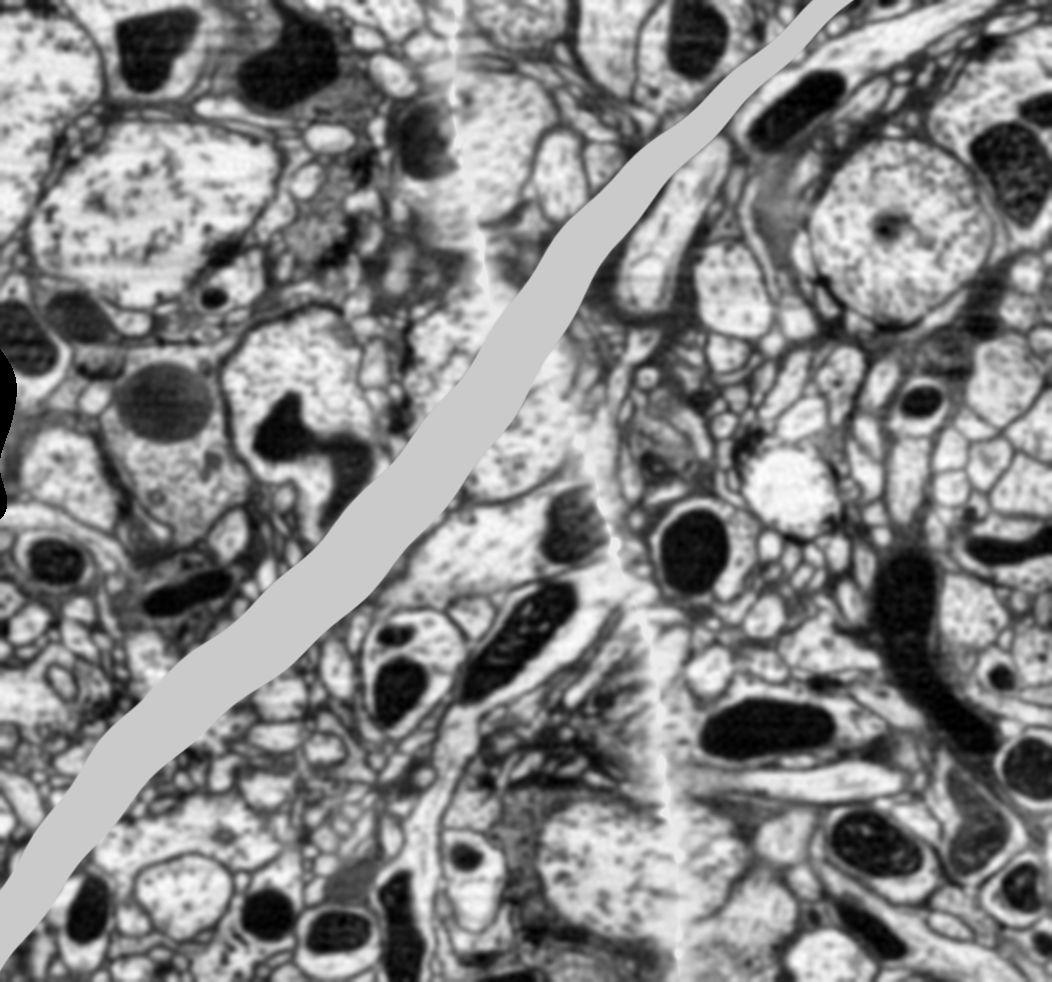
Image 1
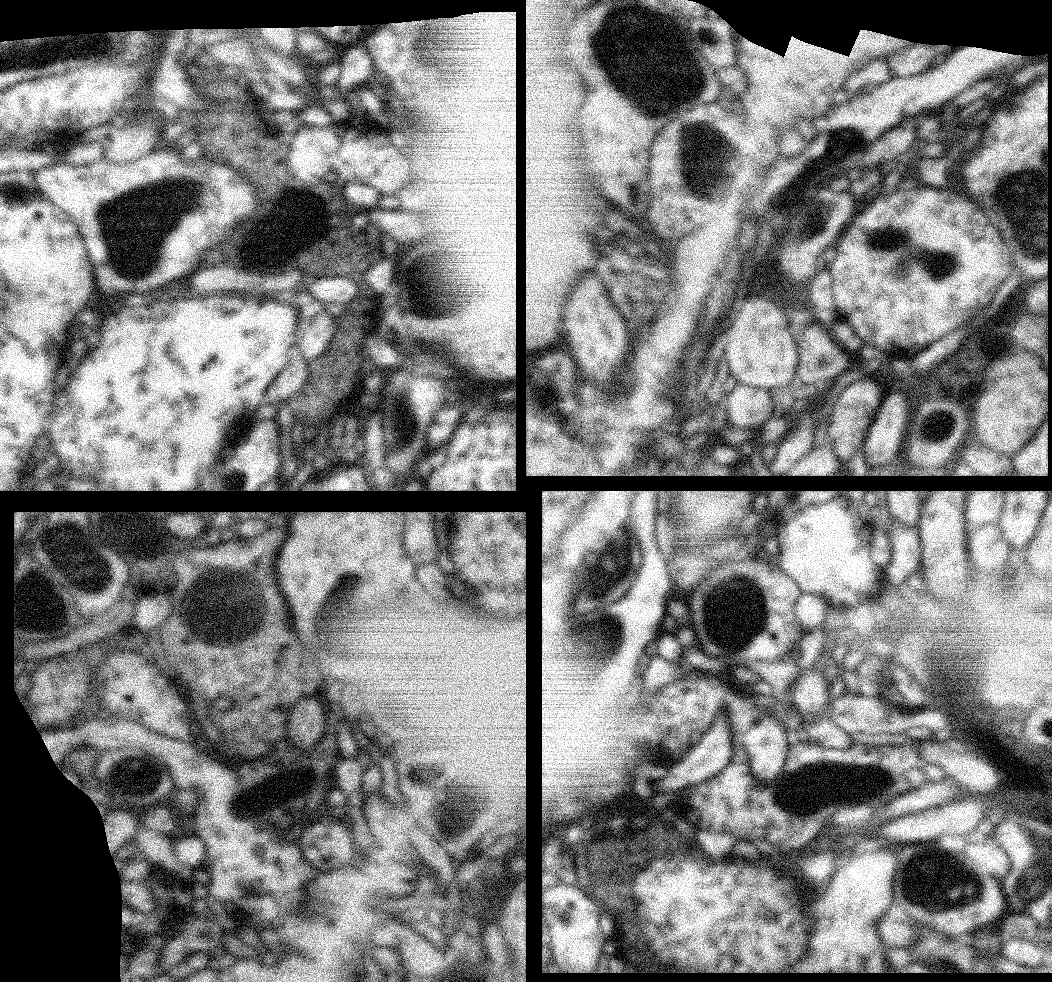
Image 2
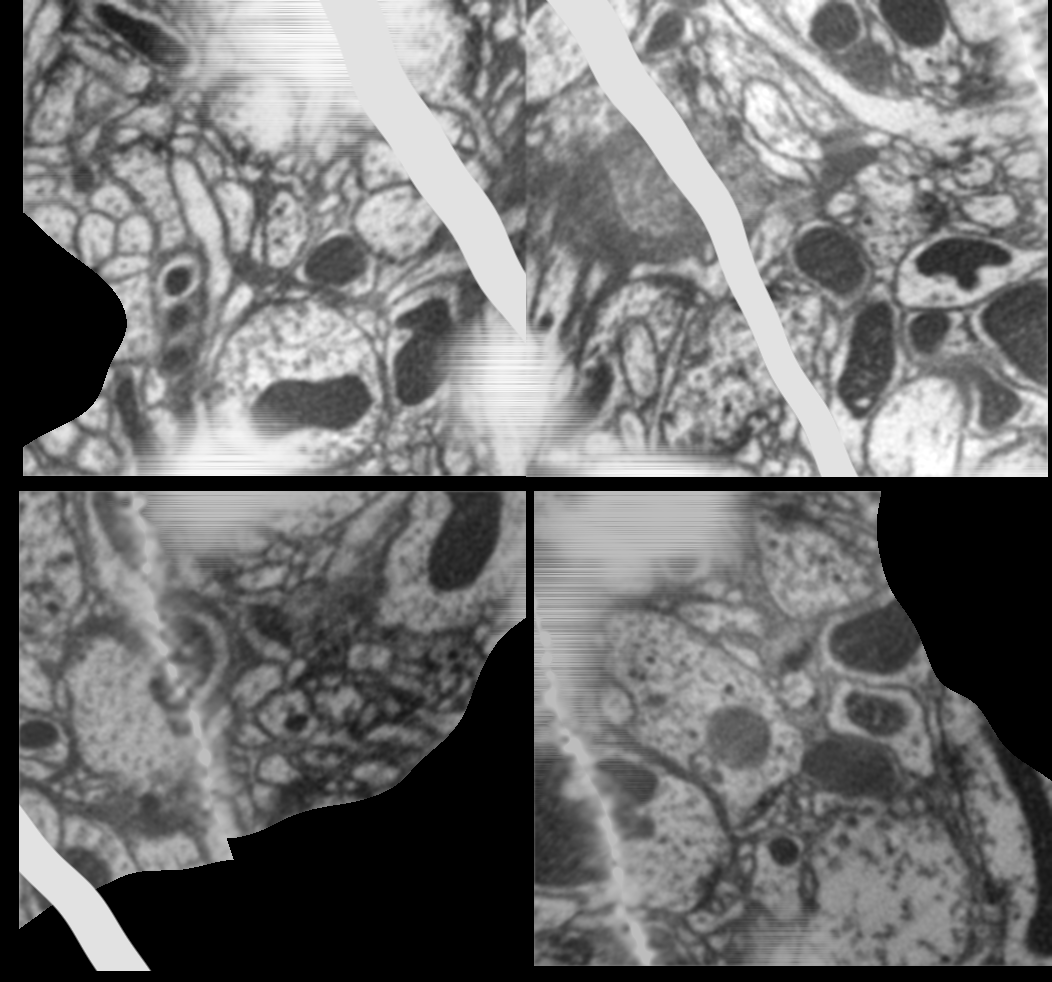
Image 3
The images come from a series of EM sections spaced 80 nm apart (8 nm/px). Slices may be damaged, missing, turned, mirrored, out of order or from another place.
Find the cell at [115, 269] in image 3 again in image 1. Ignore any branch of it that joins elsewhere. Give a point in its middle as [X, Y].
[976, 430]

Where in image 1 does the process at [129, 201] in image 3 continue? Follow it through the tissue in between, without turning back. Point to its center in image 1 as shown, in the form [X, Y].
[952, 488]

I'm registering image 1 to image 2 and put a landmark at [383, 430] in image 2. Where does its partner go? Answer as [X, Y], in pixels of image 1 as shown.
[371, 282]

